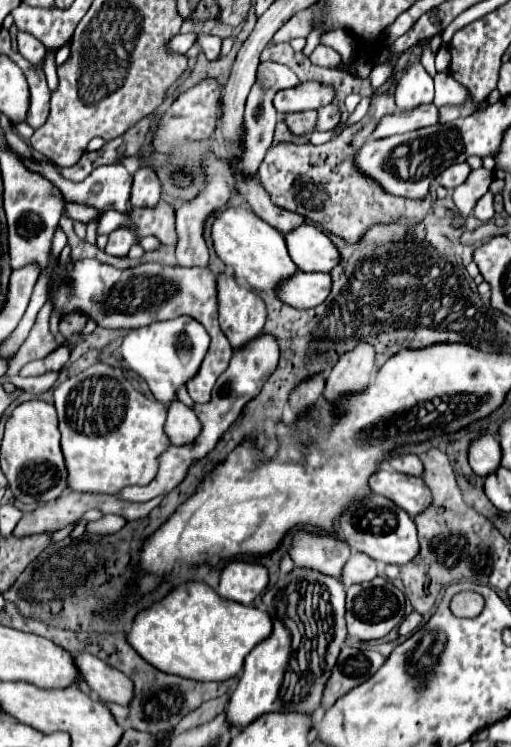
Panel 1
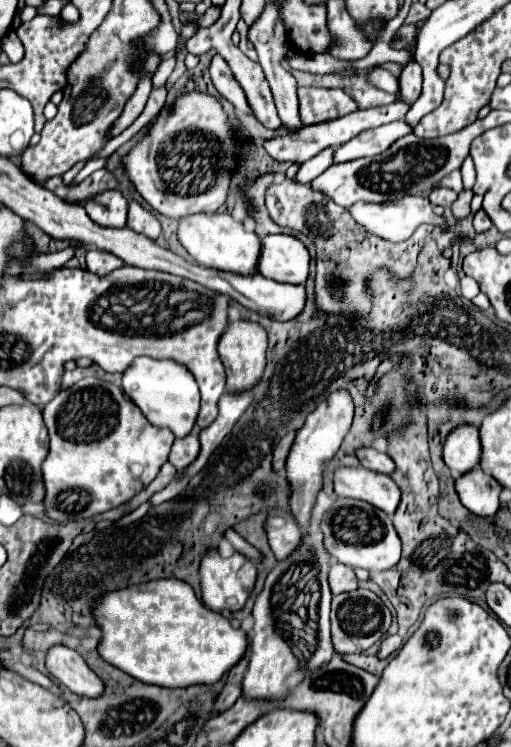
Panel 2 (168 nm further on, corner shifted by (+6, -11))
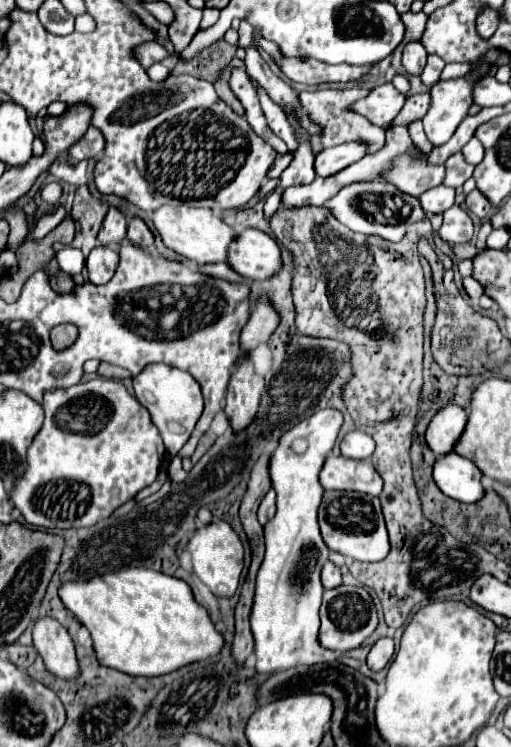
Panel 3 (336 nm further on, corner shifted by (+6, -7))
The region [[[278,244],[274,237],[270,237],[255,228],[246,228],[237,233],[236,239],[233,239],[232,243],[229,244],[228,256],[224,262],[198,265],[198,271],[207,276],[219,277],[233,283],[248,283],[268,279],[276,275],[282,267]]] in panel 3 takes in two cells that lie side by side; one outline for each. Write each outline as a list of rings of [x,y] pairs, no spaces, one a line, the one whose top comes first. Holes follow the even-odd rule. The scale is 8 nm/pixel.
[[[246,228],[229,244],[224,263],[249,282],[268,279],[282,267],[278,244],[274,237]]]
[[[220,262],[218,264],[204,264],[198,265],[198,271],[206,274],[207,276],[219,277],[222,280],[233,282],[233,283],[248,283],[247,279],[242,278],[234,272],[231,267],[226,263]]]

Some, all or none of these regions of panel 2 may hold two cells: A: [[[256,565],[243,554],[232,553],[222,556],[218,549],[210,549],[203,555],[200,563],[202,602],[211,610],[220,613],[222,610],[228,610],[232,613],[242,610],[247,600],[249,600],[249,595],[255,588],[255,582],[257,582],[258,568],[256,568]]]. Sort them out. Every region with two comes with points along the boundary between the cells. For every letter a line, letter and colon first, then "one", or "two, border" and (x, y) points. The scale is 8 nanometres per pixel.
A: one

